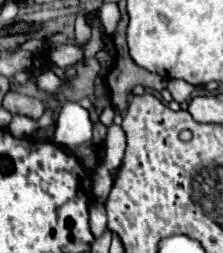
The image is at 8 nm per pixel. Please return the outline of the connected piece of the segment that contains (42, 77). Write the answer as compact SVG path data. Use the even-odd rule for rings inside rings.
M43 70L43 72L39 72L39 76L37 76L37 84L39 84L41 90L45 90L45 92L49 92L49 94L55 94L57 88L59 88L59 80L57 80L57 76L55 76L51 70Z

